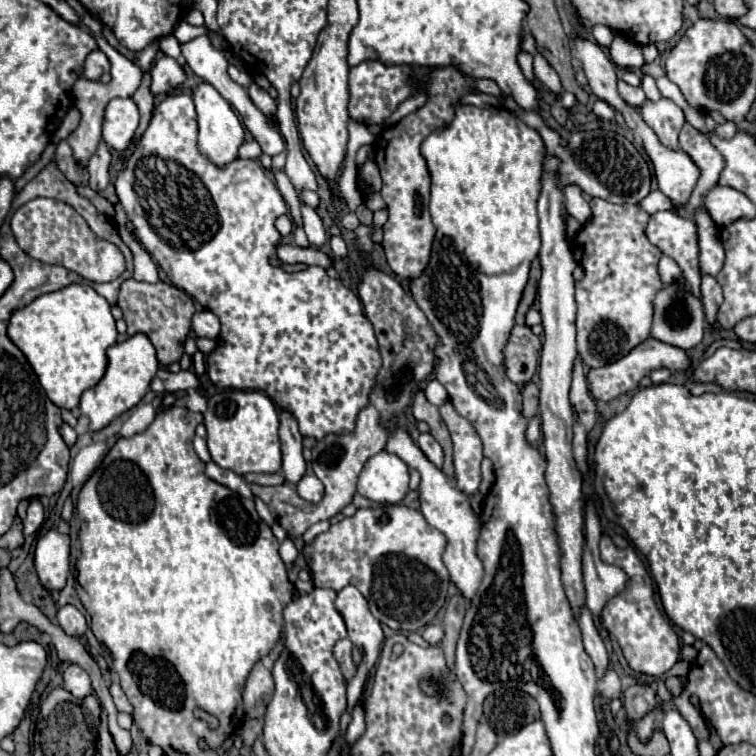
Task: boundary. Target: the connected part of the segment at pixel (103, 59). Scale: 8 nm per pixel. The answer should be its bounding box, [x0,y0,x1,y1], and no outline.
[83,50,109,80]

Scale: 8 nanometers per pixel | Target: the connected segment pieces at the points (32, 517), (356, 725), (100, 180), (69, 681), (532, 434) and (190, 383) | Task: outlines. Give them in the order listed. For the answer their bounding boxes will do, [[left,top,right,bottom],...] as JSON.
[[23,500,43,536],[345,704,365,746],[87,140,111,192],[63,664,93,698],[527,414,541,444],[151,368,199,394]]

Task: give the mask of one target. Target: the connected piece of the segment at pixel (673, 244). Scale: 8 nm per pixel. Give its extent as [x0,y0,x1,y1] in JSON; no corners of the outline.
[647,212,701,300]

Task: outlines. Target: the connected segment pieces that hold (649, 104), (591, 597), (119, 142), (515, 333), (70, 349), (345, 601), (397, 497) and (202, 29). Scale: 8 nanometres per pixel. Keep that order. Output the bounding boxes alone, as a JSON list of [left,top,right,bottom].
[[641,98,685,148],[583,504,629,626],[103,98,139,152],[505,326,541,384],[9,284,119,410],[335,586,383,678],[357,452,407,504],[175,20,209,42]]

